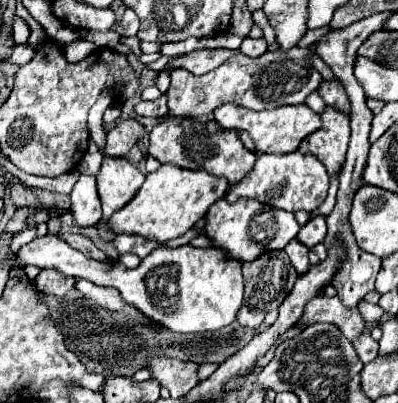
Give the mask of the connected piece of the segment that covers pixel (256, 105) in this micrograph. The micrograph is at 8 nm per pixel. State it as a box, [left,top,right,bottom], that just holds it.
[167,48,321,118]

